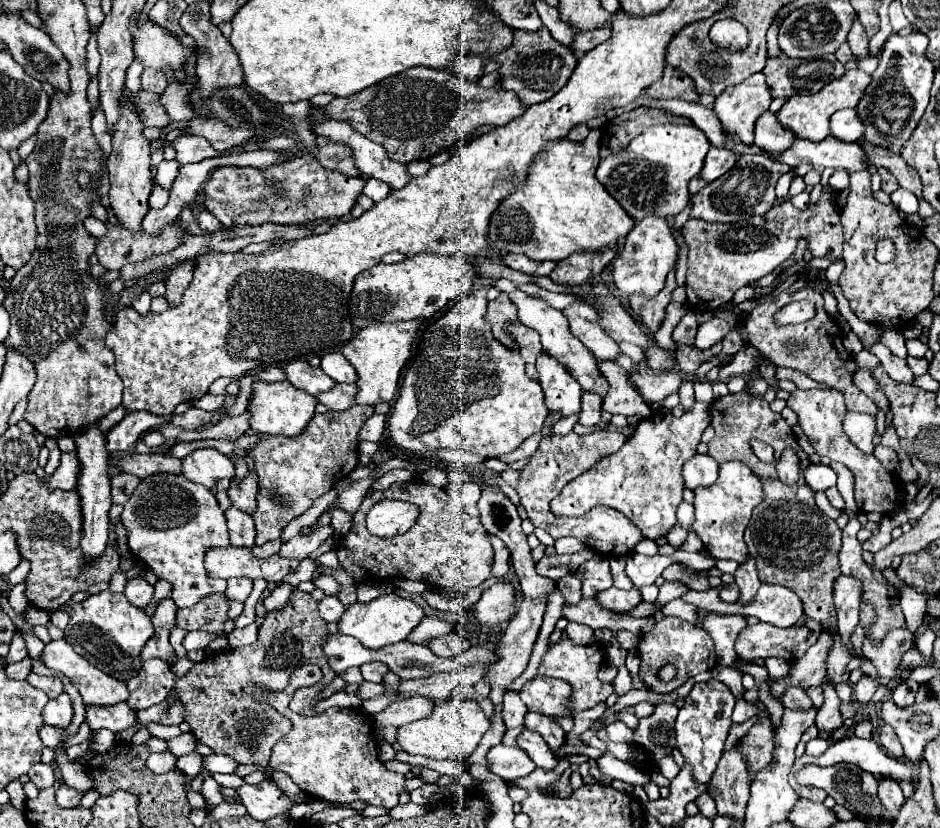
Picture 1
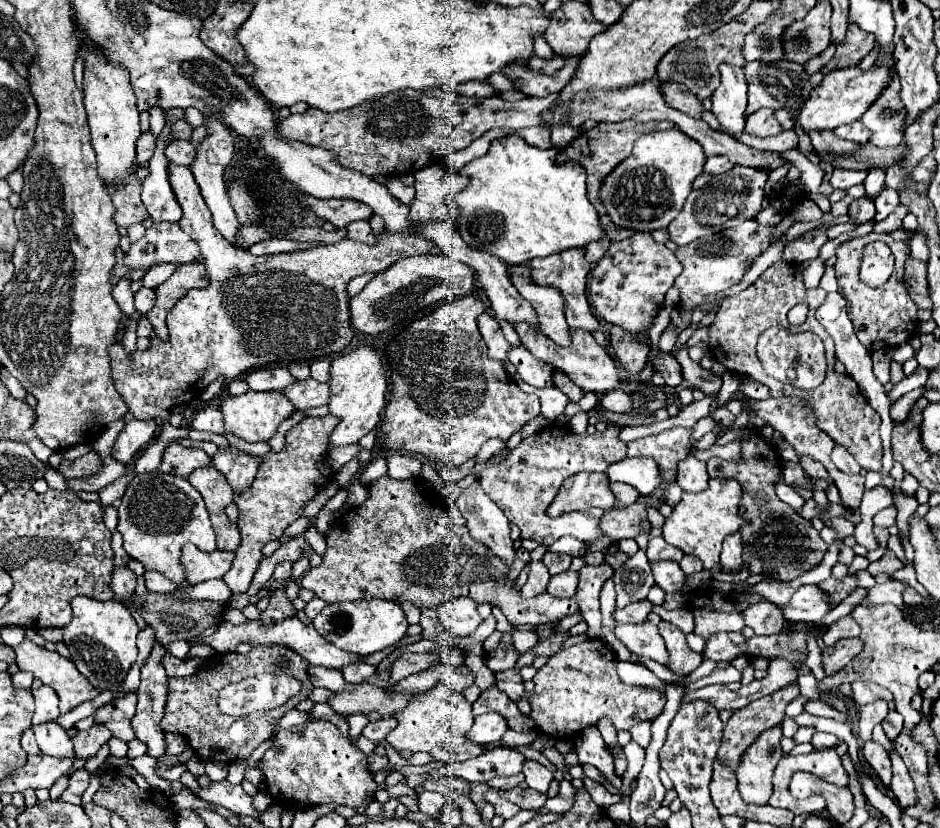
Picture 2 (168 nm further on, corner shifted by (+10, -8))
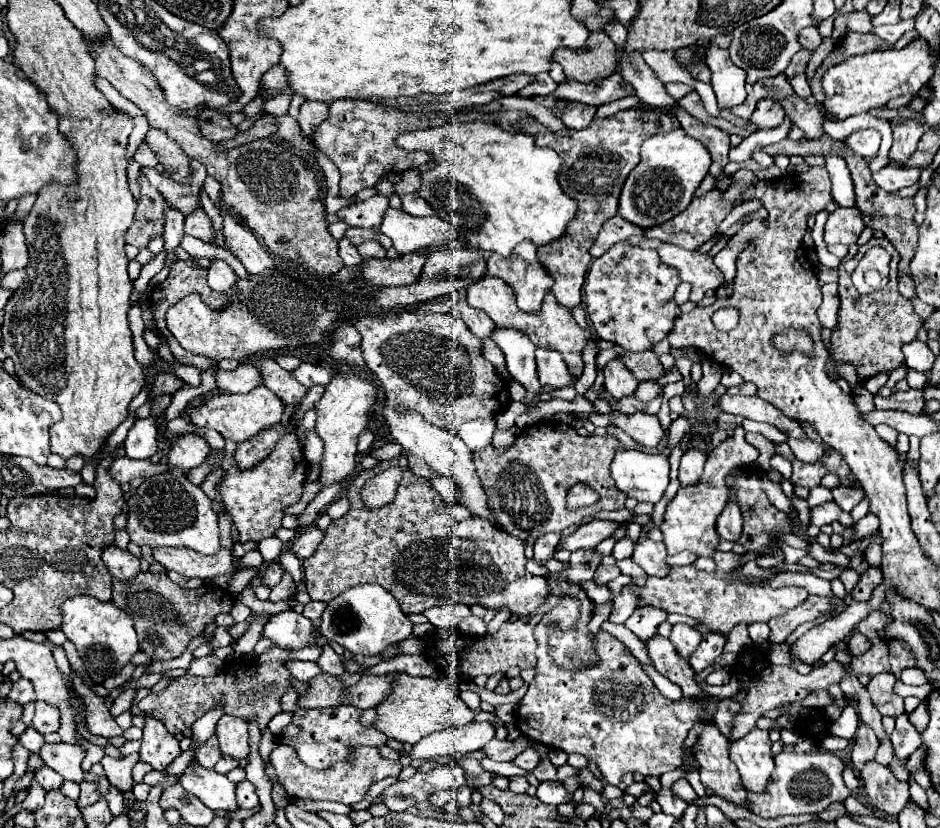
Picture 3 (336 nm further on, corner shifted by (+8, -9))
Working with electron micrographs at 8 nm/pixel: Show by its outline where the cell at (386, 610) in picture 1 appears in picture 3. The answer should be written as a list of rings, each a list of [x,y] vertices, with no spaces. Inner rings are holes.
[[[356,585],[328,603],[322,613],[320,631],[328,641],[338,643],[348,653],[372,657],[380,655],[386,647],[408,639],[412,635],[412,623],[386,589],[380,585]]]

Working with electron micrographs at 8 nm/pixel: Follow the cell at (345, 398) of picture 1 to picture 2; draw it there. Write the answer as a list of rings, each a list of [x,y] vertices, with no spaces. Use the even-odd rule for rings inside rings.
[[[306,378],[294,382],[294,386],[286,386],[284,396],[292,402],[296,410],[308,410],[320,404],[328,404],[330,388],[328,384],[318,384],[314,378]]]

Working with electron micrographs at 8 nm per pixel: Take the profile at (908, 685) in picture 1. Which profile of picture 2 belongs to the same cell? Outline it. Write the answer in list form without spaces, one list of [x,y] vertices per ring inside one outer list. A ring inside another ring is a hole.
[[[890,710],[888,716],[886,716],[886,720],[882,722],[882,728],[884,728],[884,732],[886,732],[886,736],[890,740],[896,740],[898,734],[900,734],[900,730],[902,730],[902,716],[896,710]]]

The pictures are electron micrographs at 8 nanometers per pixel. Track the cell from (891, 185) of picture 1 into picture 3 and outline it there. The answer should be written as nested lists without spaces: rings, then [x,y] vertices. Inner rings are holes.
[[[840,207],[834,213],[830,213],[824,225],[824,243],[826,245],[856,243],[862,229],[864,229],[864,221],[858,207]]]

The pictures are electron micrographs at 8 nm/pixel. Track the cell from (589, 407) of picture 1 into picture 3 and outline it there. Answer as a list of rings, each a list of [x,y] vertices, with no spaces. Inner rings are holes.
[[[538,349],[536,363],[538,363],[540,383],[544,387],[568,387],[568,385],[572,385],[574,375],[568,371],[560,353]]]

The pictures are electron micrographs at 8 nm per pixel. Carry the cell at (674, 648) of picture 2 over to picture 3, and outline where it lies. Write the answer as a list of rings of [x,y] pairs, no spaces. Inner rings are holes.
[[[682,623],[680,625],[674,625],[672,627],[672,633],[670,633],[672,645],[676,647],[678,655],[682,659],[686,659],[686,661],[688,661],[688,655],[692,651],[696,651],[696,645],[700,645],[700,639],[702,639],[702,635],[694,627],[682,625]]]

